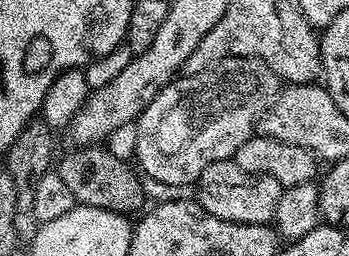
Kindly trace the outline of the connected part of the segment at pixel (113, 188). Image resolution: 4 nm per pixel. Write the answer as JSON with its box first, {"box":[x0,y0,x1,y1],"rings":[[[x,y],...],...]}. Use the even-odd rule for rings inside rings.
{"box":[57,145,145,214],"rings":[[[88,145],[83,148],[74,148],[63,159],[58,160],[57,170],[61,179],[68,186],[69,191],[73,193],[76,204],[89,208],[101,208],[106,211],[117,212],[119,214],[132,214],[131,211],[138,212],[142,203],[145,203],[143,187],[138,172],[126,160],[114,150],[105,149],[103,145]]]}

